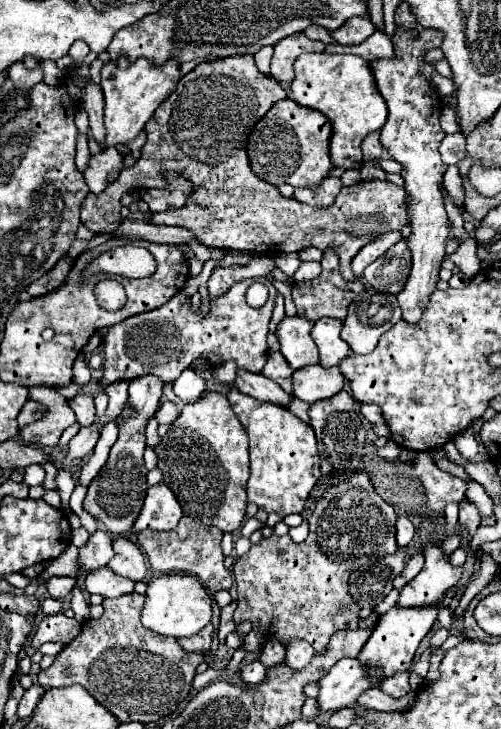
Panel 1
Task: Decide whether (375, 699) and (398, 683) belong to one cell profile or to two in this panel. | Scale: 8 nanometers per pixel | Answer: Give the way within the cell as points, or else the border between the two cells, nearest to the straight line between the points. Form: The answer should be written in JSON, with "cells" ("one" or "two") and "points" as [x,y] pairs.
{"cells":"two","points":[[380,687],[380,689],[383,692],[385,692],[385,694],[393,696],[394,699],[402,698],[403,696],[406,696],[410,691],[412,691]]}

